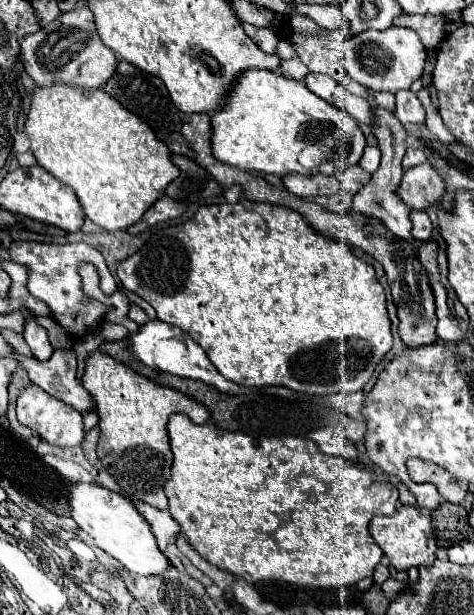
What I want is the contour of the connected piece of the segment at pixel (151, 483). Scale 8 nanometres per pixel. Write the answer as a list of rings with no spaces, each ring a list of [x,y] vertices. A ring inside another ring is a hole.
[[[93,350],[85,358],[83,386],[93,394],[93,400],[97,404],[101,428],[97,454],[103,466],[111,472],[125,494],[135,496],[155,508],[167,508],[163,486],[169,480],[173,462],[167,436],[167,418],[173,412],[183,412],[197,422],[209,422],[209,410],[189,396],[137,374],[129,366],[113,360],[99,350]]]

